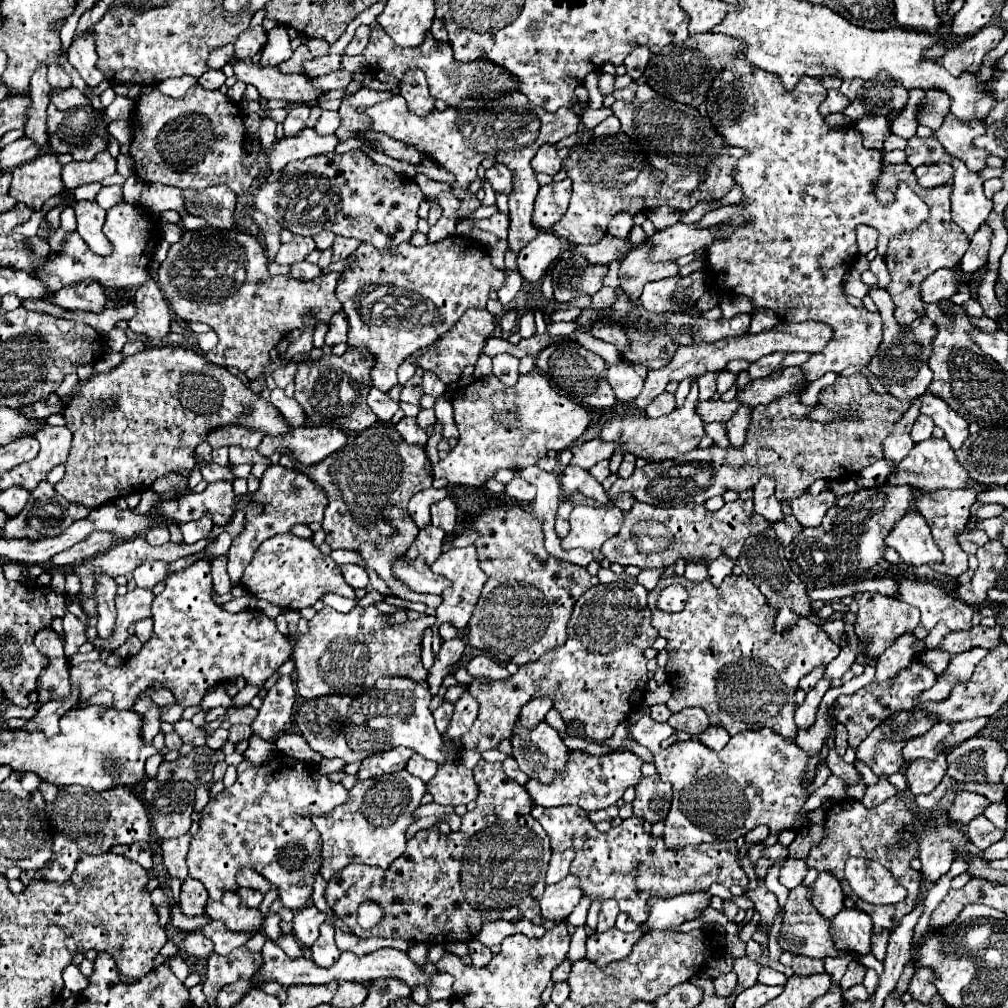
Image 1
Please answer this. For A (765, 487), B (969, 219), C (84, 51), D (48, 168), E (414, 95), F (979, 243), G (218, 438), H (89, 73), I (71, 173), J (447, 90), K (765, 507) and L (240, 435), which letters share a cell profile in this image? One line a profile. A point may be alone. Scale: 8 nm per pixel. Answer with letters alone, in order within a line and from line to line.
A K
B
C H
D
E
F
G L
I
J

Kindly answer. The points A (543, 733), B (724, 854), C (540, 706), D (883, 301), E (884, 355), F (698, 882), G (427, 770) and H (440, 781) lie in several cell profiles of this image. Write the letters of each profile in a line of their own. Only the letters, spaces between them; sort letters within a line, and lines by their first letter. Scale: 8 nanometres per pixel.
A
B F
C
D E
G
H

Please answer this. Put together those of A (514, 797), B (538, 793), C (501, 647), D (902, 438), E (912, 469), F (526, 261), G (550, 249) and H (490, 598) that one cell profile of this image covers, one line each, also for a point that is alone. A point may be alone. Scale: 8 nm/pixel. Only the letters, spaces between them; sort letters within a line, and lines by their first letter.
A
B
C H
D
E
F G

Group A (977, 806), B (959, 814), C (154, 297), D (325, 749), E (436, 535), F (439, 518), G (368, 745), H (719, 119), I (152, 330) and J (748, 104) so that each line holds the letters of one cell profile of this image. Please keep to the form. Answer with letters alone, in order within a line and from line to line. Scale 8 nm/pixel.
A B
C I
D G
E
F
H J

